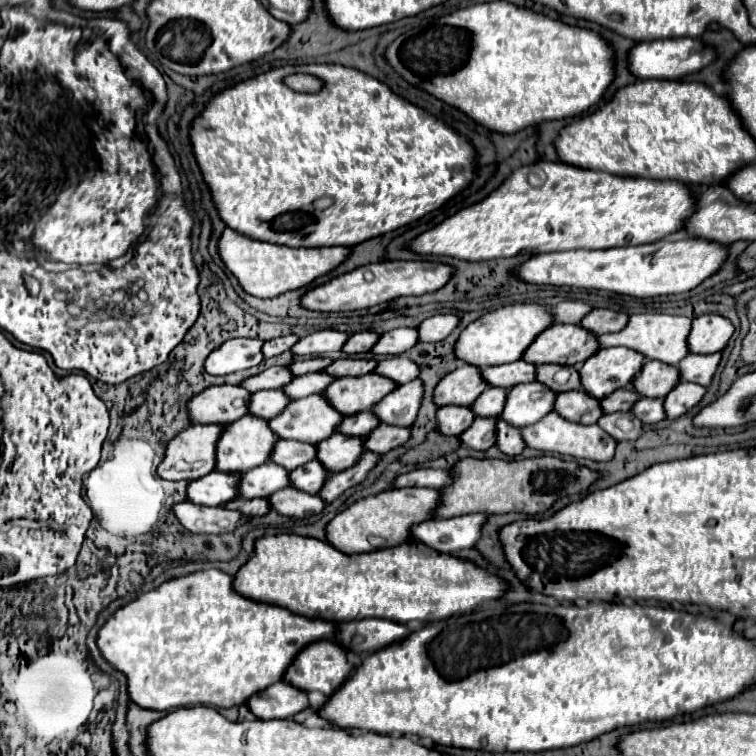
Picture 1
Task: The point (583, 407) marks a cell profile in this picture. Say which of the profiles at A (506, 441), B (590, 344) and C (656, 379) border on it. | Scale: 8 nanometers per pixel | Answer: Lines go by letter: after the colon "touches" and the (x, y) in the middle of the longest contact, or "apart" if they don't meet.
A: apart
B: apart
C: apart

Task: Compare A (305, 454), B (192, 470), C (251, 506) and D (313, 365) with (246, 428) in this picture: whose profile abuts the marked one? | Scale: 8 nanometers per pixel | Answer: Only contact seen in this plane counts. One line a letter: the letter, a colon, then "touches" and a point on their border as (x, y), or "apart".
A: touches (273, 450)
B: touches (216, 447)
C: apart
D: apart

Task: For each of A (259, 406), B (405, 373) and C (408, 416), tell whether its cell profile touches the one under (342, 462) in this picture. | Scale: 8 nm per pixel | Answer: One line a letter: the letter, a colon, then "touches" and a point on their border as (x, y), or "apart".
A: apart
B: apart
C: apart

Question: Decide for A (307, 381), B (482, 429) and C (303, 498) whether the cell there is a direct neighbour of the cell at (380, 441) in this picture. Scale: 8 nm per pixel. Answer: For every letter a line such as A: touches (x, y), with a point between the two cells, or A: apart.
A: apart
B: apart
C: apart

